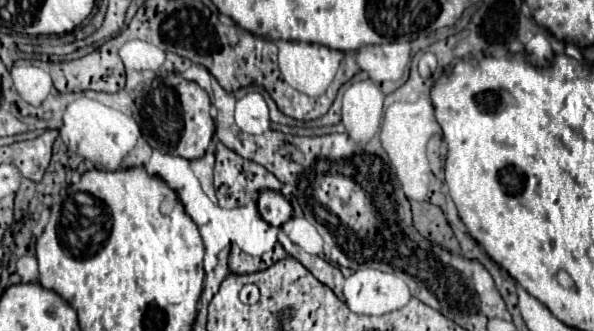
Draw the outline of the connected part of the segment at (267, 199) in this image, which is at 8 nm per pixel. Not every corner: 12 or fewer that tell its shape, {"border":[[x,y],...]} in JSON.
{"border":[[274,190],[258,198],[260,216],[282,226],[292,216],[292,204]]}

